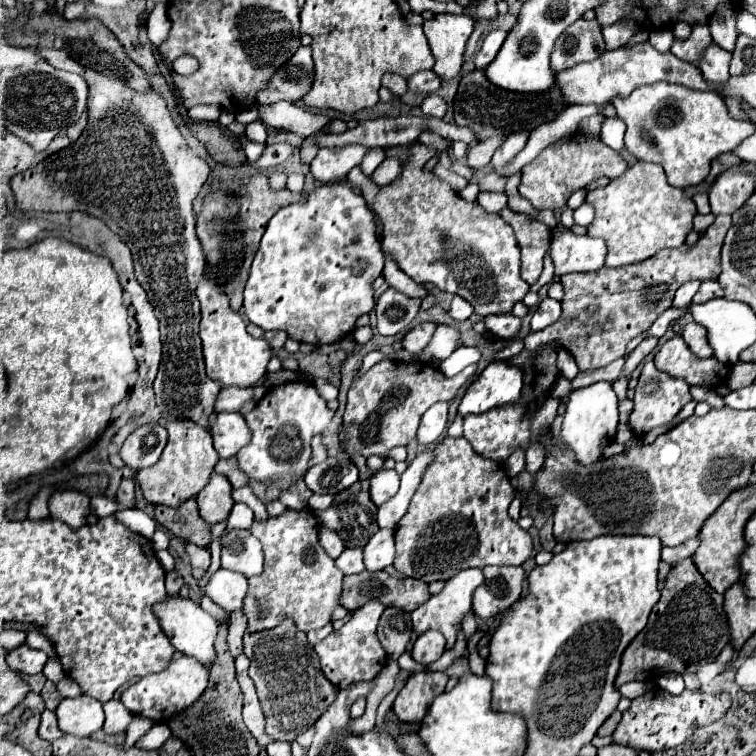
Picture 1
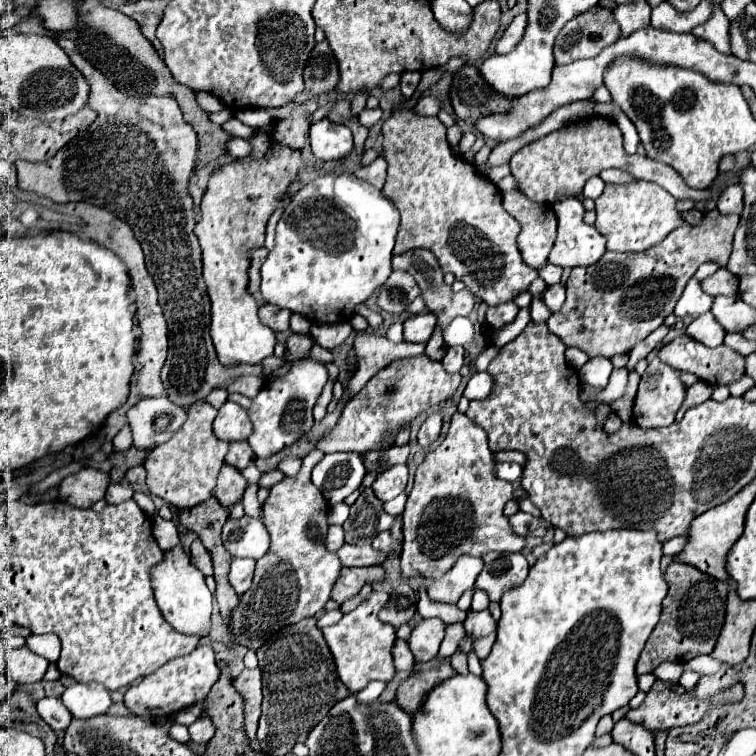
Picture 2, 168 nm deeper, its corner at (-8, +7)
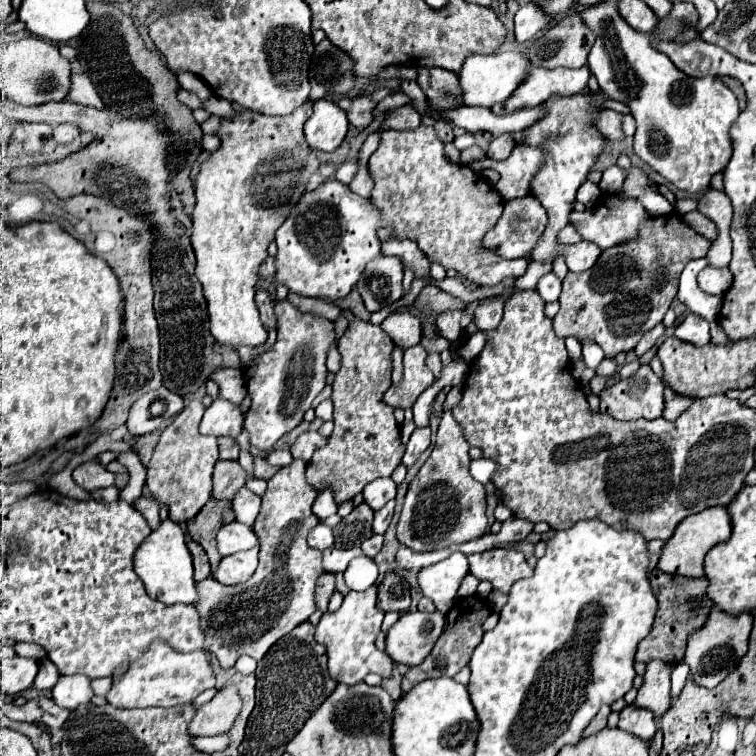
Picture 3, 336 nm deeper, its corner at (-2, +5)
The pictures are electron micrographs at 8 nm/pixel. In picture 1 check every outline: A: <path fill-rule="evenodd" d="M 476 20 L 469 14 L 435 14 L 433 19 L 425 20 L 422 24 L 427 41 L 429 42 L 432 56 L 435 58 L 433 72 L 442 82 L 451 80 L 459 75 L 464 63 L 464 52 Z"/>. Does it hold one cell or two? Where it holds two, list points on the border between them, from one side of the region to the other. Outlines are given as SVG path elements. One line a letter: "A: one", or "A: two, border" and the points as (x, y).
A: one

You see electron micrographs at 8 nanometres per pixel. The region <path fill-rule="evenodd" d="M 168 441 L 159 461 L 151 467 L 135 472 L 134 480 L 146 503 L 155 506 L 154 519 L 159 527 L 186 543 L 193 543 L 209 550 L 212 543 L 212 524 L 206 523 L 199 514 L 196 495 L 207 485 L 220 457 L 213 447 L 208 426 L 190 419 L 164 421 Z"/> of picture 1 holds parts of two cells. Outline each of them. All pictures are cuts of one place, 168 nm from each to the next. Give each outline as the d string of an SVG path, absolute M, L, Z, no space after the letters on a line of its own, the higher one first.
M190 419L164 421L168 432L168 441L163 448L159 461L151 467L135 472L134 480L140 488L146 503L151 506L180 508L188 499L196 498L207 485L214 473L215 464L220 457L213 447L208 426L195 423Z
M196 498L188 499L186 503L181 504L180 508L170 508L167 506L155 506L154 519L159 527L166 529L167 532L186 543L193 543L199 547L209 550L212 543L212 524L206 523L199 514Z

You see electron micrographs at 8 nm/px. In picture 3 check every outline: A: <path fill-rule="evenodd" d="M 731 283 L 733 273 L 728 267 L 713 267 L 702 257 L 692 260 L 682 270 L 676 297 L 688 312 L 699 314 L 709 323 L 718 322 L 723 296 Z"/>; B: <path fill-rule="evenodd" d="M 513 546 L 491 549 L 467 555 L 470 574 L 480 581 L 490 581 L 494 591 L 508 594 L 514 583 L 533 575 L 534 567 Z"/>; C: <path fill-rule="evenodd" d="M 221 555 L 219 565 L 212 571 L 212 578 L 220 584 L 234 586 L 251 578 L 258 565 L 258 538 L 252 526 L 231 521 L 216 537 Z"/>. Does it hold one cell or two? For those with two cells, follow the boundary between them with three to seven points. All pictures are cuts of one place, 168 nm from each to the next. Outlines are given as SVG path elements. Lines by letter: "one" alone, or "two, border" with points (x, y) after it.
A: two, border (708, 265), (696, 276), (696, 283), (706, 293), (720, 294), (722, 296)
B: one
C: two, border (257, 547), (250, 547), (221, 557)

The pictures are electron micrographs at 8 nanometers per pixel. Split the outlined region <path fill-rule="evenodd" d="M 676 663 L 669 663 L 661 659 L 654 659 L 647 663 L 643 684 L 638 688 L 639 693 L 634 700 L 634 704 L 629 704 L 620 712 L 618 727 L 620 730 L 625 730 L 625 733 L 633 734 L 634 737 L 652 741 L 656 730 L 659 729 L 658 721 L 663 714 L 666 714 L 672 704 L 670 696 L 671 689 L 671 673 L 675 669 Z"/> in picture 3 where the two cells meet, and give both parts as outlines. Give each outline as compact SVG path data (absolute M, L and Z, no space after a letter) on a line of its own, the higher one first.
M654 659L647 663L643 684L638 688L639 693L634 700L634 705L641 709L650 710L656 716L657 721L666 714L672 704L670 696L671 673L676 663L669 663L661 659Z
M629 704L621 710L618 722L620 730L625 730L625 733L650 742L654 738L656 730L659 729L656 716L650 713L650 710L641 709L640 706L634 704Z

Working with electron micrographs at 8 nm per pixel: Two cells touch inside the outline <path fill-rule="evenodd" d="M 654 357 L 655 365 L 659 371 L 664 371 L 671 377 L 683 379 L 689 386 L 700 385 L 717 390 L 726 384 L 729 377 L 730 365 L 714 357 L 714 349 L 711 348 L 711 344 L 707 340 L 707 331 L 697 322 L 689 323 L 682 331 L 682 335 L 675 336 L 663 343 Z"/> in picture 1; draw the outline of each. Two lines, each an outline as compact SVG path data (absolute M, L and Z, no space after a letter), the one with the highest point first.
M697 322L689 323L682 331L681 336L694 355L700 358L714 356L714 349L707 340L707 331Z
M681 335L663 343L654 357L659 371L683 379L689 386L700 385L717 390L726 384L729 377L728 363L723 363L714 356L700 358L694 355Z

